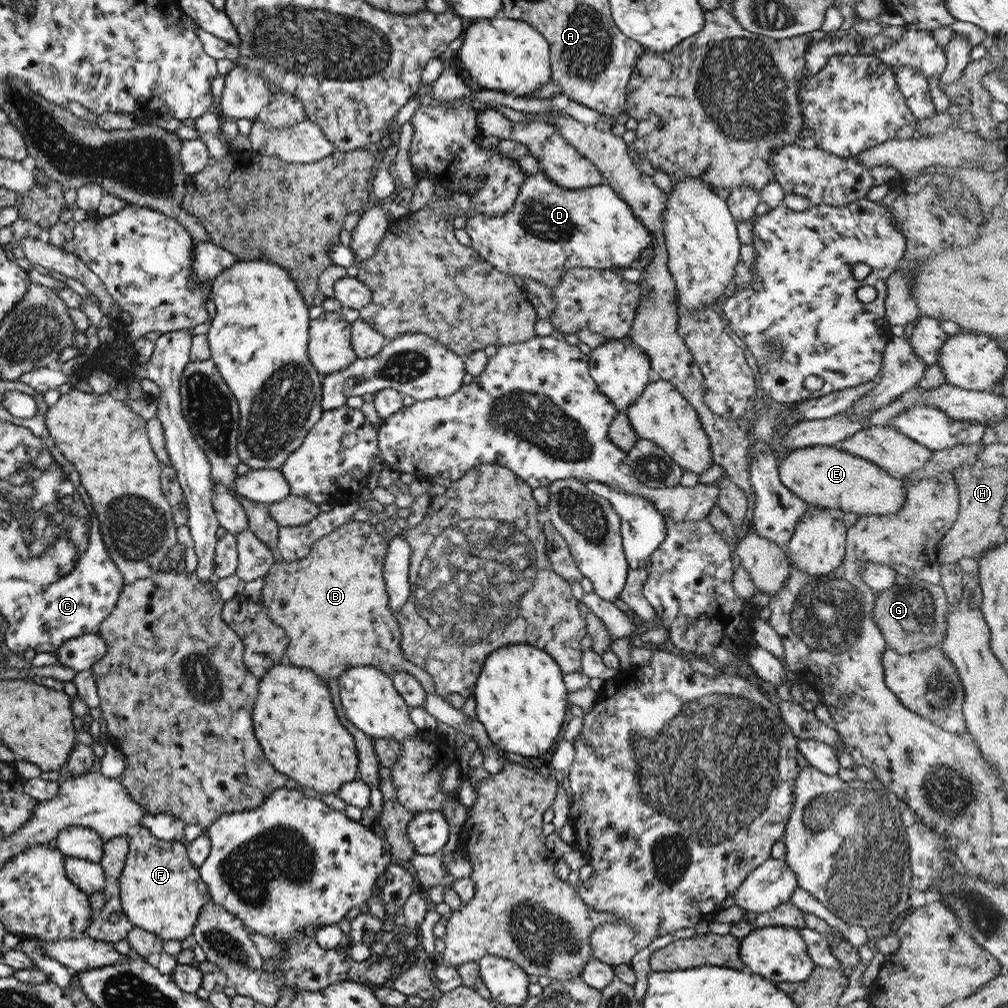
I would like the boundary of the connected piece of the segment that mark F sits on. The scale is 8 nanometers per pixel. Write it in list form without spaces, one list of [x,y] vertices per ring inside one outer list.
[[[144,827],[128,835],[128,851],[118,884],[118,898],[125,918],[133,927],[151,932],[161,940],[187,938],[201,907],[210,902],[207,886],[187,858],[185,842],[159,840]]]

